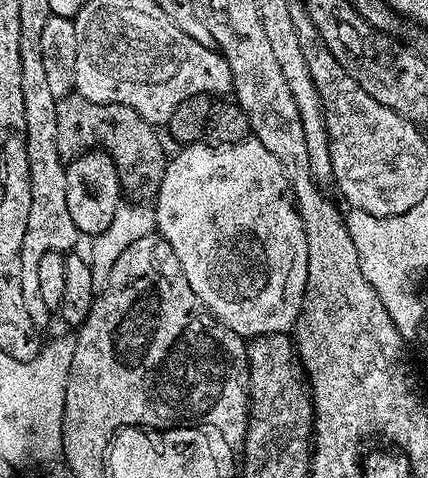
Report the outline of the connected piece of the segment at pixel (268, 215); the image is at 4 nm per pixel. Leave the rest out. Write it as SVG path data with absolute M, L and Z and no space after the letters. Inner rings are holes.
M255 139L240 141L237 145L210 145L197 143L185 145L179 150L180 154L169 160L164 168L162 183L158 187L154 198L156 211L155 232L170 243L174 255L178 255L178 263L182 263L182 271L186 275L186 283L198 295L200 302L205 305L212 316L217 317L230 331L245 339L254 337L269 337L272 333L288 333L293 328L302 311L302 299L306 291L306 263L308 252L306 251L306 231L300 218L300 211L296 207L296 197L292 194L292 186L288 184L286 175L282 171L282 163L262 143Z

